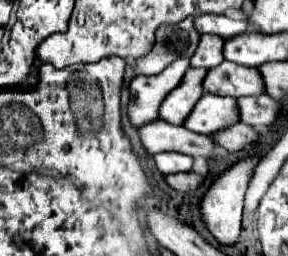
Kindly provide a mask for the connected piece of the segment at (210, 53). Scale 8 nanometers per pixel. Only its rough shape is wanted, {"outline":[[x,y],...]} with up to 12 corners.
{"outline":[[203,34],[191,66],[215,68],[223,58],[225,40]]}

